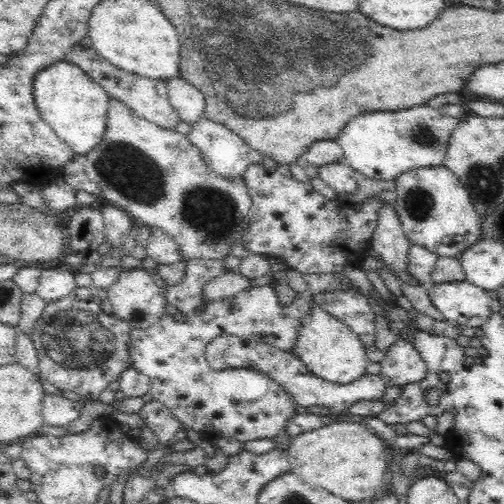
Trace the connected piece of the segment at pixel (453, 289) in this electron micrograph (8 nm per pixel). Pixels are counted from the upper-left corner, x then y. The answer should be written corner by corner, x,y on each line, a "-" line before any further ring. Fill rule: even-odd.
466,279
431,284
427,293
431,303
445,316
446,322
451,324
464,324
480,331
480,327
491,314
491,295

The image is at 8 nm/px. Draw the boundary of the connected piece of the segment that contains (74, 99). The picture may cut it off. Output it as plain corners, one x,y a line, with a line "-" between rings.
58,61
36,74
33,82
35,106
43,121
66,142
76,156
83,157
104,136
110,98
80,67

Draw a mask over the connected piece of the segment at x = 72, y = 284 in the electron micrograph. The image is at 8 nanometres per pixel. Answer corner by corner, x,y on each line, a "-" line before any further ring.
62,266
55,269
41,269
35,293
46,301
46,304
60,300
77,287
74,275
75,273

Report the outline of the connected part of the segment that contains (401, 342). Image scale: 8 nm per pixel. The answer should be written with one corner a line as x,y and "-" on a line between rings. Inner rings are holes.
398,335
398,338
385,351
380,363
381,372
387,386
404,386
420,382
426,376
427,366
418,350
413,336
410,338

